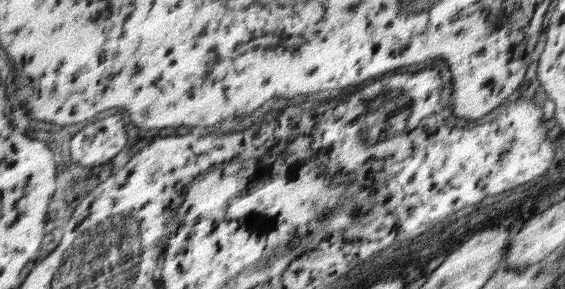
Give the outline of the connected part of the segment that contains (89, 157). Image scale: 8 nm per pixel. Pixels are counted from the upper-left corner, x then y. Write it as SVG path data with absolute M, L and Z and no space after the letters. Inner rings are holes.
M108 116L86 126L72 140L74 160L82 166L102 166L126 146L126 130L120 116Z

